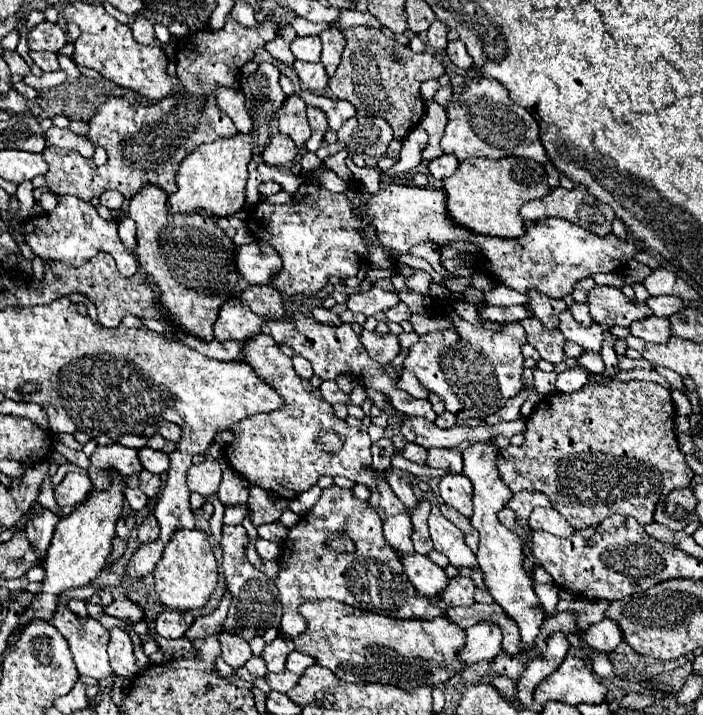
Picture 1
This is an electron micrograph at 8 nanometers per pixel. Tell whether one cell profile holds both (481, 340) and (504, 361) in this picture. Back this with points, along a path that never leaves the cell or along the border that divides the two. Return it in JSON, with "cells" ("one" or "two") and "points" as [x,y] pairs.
{"cells":"one","points":[[491,354]]}

